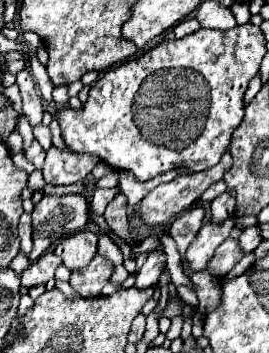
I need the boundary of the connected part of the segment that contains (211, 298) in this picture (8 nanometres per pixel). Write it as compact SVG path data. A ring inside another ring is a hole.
M201 271L191 275L194 291L199 297L199 313L207 315L207 311L213 311L217 303L221 303L221 281L213 279L209 271Z

